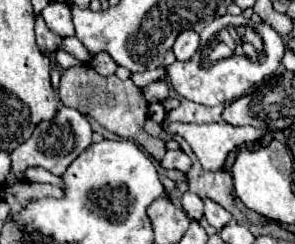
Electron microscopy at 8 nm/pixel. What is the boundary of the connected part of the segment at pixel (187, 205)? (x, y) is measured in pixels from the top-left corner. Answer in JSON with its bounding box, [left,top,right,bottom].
[182,193,204,221]

